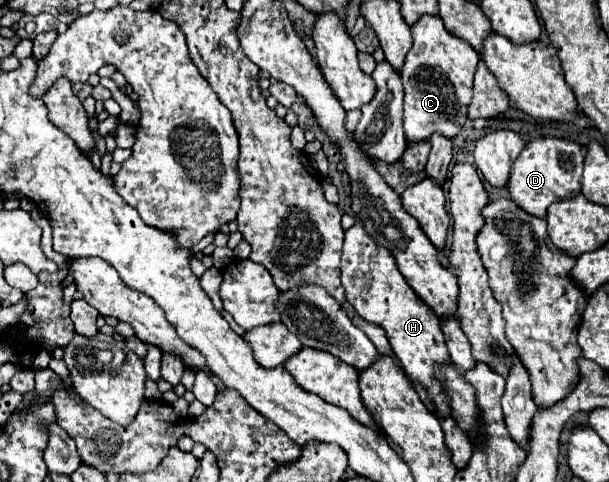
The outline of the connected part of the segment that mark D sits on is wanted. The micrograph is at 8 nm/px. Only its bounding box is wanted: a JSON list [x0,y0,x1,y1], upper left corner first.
[508,138,584,218]

